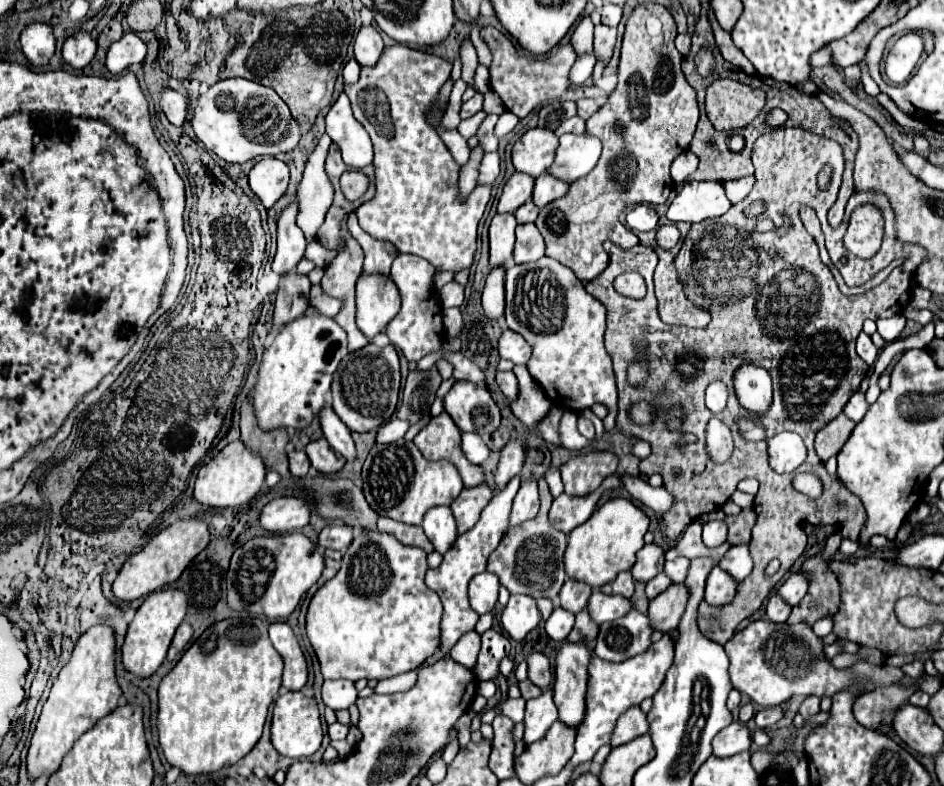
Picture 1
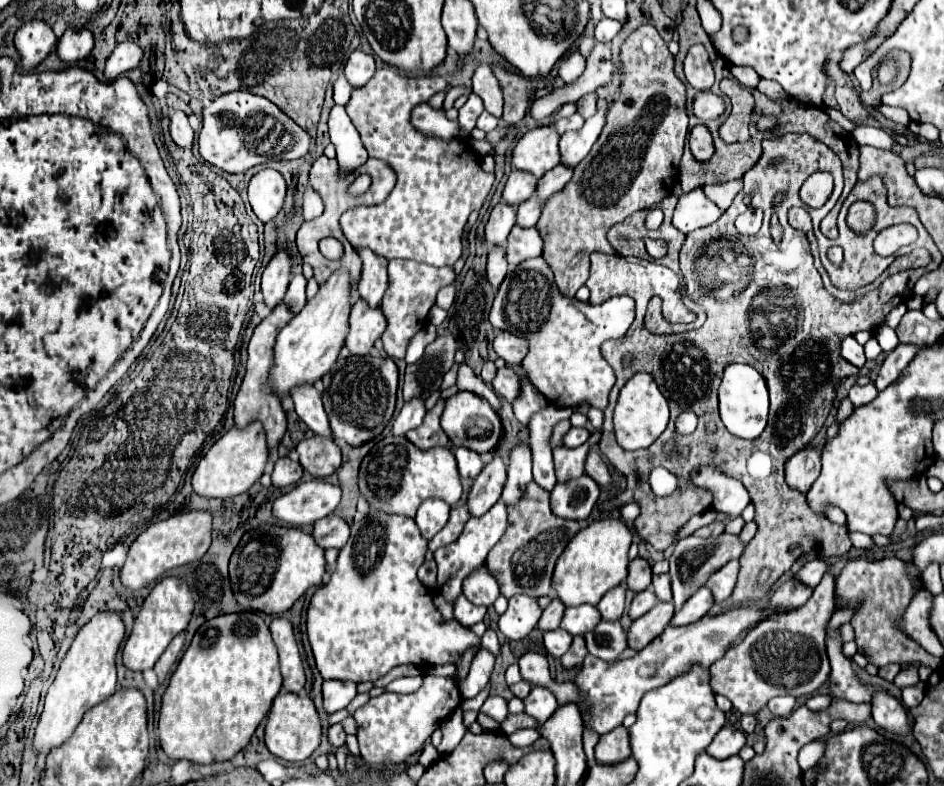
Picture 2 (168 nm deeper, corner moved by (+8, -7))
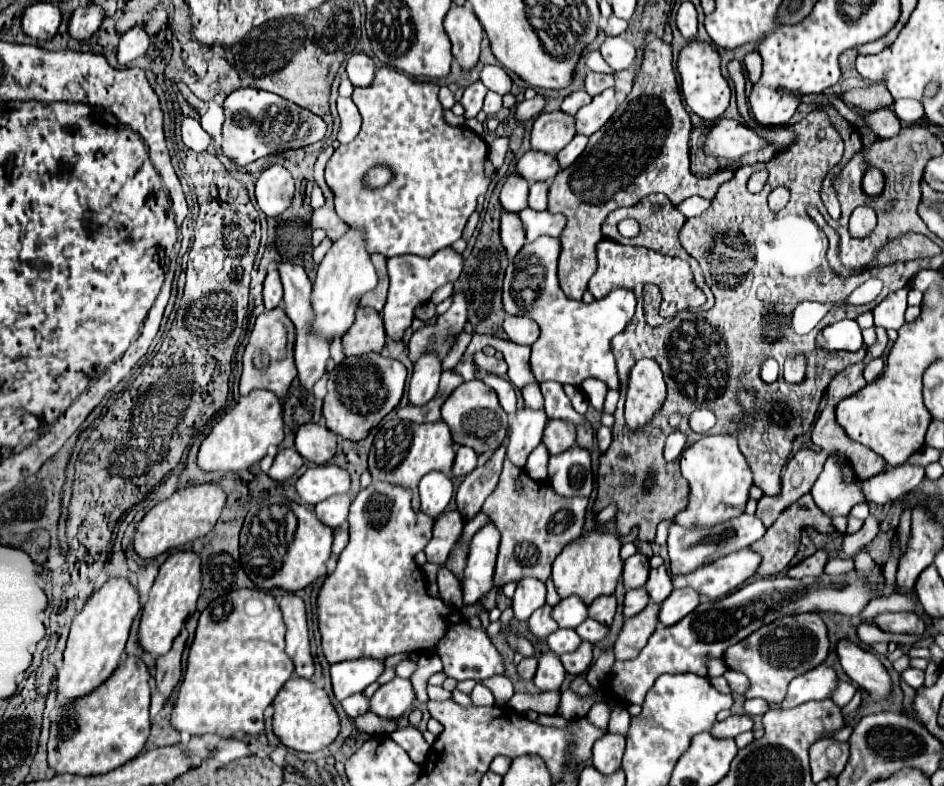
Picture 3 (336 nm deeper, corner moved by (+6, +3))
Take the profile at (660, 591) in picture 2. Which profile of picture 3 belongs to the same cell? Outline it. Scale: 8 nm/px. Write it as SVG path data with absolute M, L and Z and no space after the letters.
M661 565L657 569L651 569L651 575L649 575L649 581L647 581L645 587L647 587L647 593L649 593L651 601L663 603L673 591L673 579L667 573L667 567Z

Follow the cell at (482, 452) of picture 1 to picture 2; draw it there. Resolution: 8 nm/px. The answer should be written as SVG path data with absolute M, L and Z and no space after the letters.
M457 447L455 457L457 457L457 465L459 465L459 475L463 479L475 479L481 473L483 463L475 451L469 451L467 447Z

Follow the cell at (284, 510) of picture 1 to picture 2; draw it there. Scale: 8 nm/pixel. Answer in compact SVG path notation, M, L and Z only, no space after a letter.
M321 479L299 483L273 503L273 515L291 527L311 525L335 511L341 501L339 485Z

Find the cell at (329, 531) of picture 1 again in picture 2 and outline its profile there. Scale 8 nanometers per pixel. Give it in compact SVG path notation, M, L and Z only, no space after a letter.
M331 513L325 519L319 519L317 523L313 523L313 537L317 545L323 549L329 549L329 547L341 549L349 539L349 525L345 523L343 517Z

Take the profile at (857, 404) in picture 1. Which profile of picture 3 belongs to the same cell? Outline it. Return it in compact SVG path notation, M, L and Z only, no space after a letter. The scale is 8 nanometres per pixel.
M873 359L873 361L865 367L863 377L865 377L867 383L873 383L873 381L879 377L881 371L883 371L883 359Z

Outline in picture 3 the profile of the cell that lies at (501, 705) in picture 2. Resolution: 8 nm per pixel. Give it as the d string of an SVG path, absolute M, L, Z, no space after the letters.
M477 683L475 689L471 691L471 701L473 701L473 705L483 705L483 707L493 705L493 693L485 685Z

